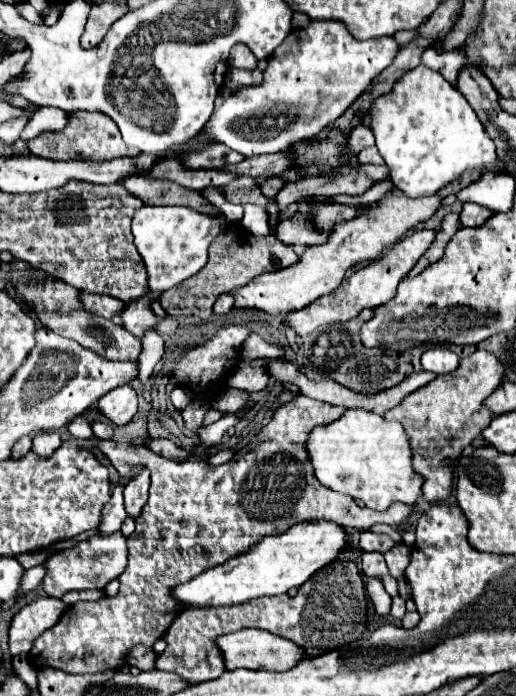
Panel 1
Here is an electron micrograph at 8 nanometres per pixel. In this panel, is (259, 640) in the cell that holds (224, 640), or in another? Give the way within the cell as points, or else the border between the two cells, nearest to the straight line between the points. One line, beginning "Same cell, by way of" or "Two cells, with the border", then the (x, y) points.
Same cell, by way of (230, 645)

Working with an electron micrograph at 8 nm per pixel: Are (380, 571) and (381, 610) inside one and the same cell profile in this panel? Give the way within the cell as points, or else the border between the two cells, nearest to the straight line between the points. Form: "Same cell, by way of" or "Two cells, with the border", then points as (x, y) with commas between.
Two cells, with the border (369, 578), (380, 579), (384, 585), (384, 589), (391, 597)

